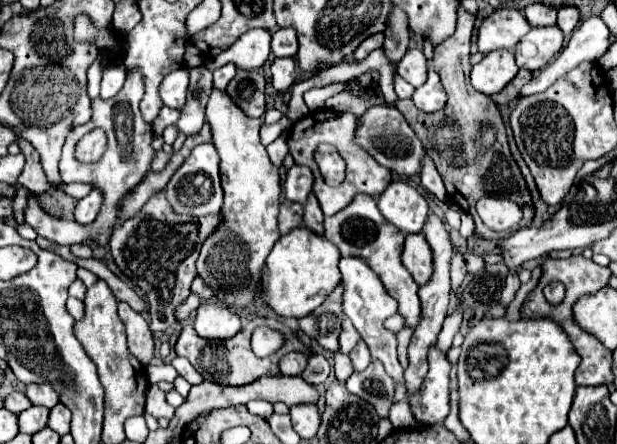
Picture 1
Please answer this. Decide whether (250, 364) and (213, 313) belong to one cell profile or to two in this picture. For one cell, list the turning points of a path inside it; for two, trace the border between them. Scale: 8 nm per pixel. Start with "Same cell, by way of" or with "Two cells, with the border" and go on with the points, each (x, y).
Two cells, with the border (192, 324), (199, 337), (214, 342), (225, 342), (227, 339), (232, 339), (237, 335), (244, 323)

